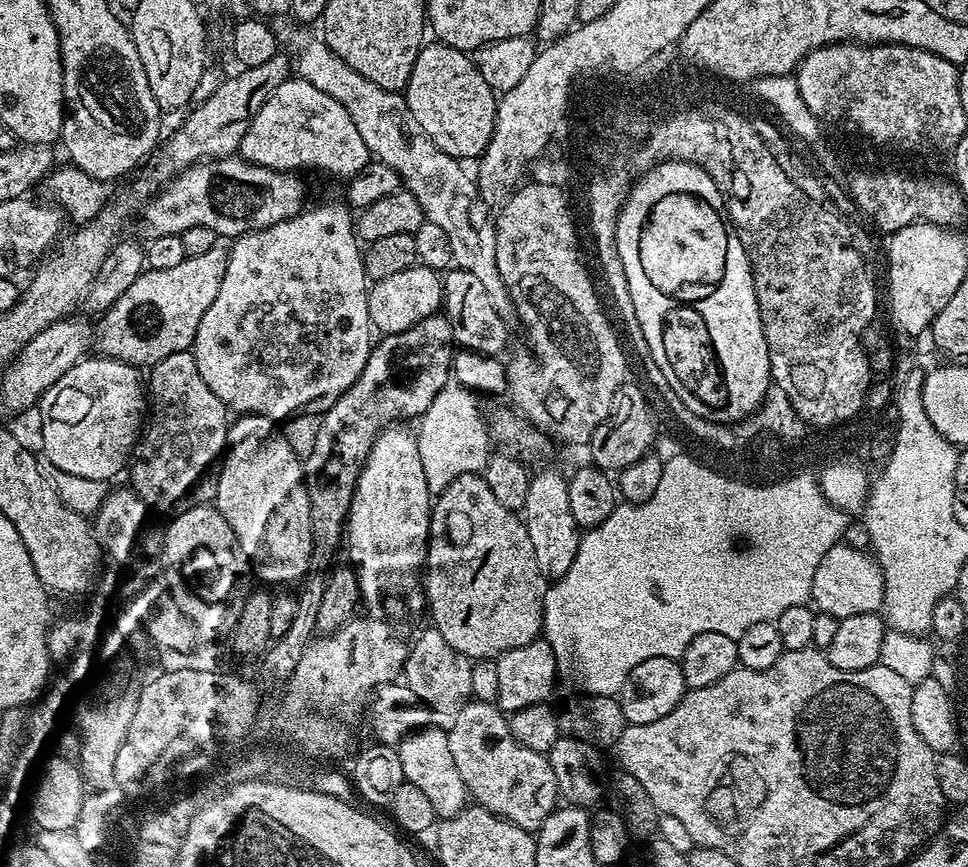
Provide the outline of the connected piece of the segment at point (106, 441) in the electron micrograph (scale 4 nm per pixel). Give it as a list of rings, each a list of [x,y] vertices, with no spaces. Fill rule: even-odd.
[[[85,358],[66,370],[66,374],[62,374],[62,378],[58,378],[58,382],[54,382],[54,386],[46,389],[40,397],[40,440],[56,472],[111,481],[112,476],[125,471],[132,449],[142,435],[142,425],[146,420],[146,384],[142,376],[140,380],[141,369],[135,364],[124,364],[111,358],[92,359]]]

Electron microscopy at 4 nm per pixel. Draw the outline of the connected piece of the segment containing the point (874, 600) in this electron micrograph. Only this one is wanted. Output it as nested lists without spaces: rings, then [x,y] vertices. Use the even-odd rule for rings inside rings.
[[[841,542],[826,550],[822,562],[818,562],[818,570],[814,570],[811,603],[840,621],[854,614],[879,613],[886,604],[886,573],[862,549]]]

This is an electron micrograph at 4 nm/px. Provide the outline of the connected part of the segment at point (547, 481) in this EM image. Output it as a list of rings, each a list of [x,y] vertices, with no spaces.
[[[544,468],[535,473],[530,482],[530,490],[522,509],[523,519],[528,525],[530,543],[534,545],[534,558],[538,558],[538,566],[545,578],[559,578],[570,570],[574,556],[578,554],[578,546],[582,529],[574,522],[574,510],[570,510],[570,494],[565,473],[555,472],[552,468]]]

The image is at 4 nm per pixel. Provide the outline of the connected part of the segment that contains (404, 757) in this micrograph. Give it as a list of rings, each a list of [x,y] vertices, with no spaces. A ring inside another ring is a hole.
[[[424,727],[407,735],[400,741],[398,751],[405,781],[418,786],[418,790],[426,794],[430,806],[434,806],[437,818],[445,821],[469,807],[470,797],[466,790],[466,782],[462,782],[462,774],[458,774],[458,766],[454,766],[454,758],[450,755],[448,733],[443,727],[436,727]]]

